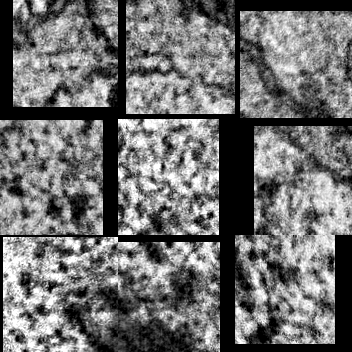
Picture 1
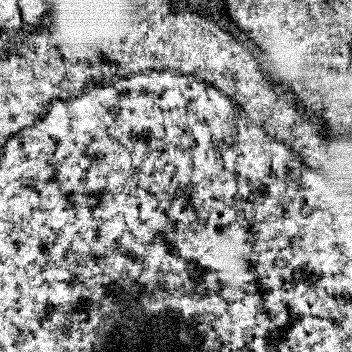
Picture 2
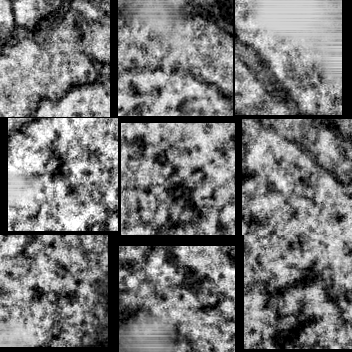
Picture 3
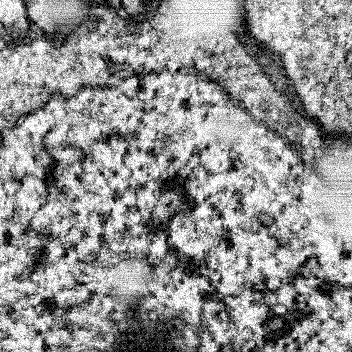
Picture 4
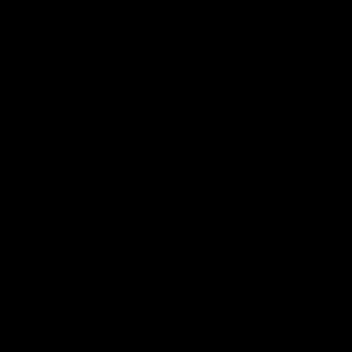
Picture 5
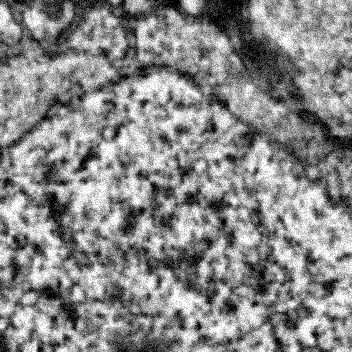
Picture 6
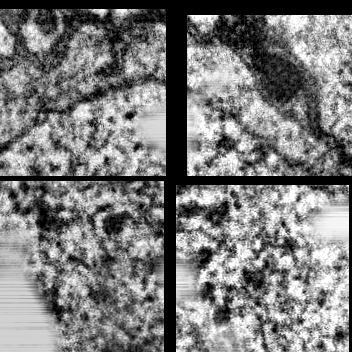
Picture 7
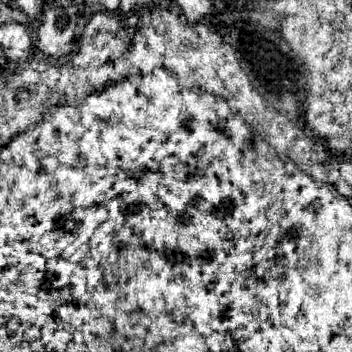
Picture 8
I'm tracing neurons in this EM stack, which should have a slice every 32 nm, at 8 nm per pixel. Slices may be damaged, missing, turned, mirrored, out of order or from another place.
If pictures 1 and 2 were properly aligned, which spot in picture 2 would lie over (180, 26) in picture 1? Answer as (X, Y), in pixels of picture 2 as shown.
(169, 25)

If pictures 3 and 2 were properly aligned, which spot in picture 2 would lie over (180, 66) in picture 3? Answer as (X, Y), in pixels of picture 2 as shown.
(184, 66)

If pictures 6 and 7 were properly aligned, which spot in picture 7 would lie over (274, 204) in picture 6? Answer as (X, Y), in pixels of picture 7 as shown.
(277, 210)

